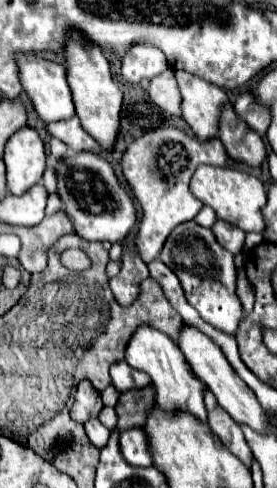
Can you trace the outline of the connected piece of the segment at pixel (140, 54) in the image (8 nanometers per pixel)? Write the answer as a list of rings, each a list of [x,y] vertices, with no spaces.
[[[135,44],[121,58],[121,74],[127,82],[139,84],[141,78],[153,78],[169,68],[165,54],[153,44]]]

